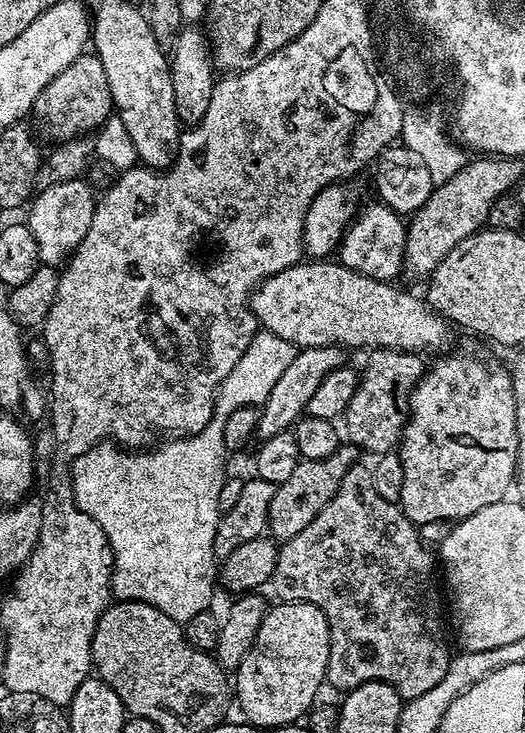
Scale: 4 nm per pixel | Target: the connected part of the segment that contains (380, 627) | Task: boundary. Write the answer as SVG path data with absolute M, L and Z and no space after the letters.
M360 462L353 464L346 474L346 478L342 478L342 486L338 486L338 494L334 494L334 498L330 498L330 502L326 502L326 506L322 506L318 518L314 518L314 522L310 522L310 526L306 526L306 530L302 530L302 534L294 534L294 538L285 540L279 545L280 553L278 562L274 566L270 588L276 591L275 599L277 601L286 604L313 604L318 606L318 610L322 610L330 630L330 658L326 677L329 685L333 684L340 694L347 694L360 684L377 680L383 684L394 686L401 701L407 702L418 698L418 694L426 694L426 690L430 690L448 669L450 651L448 652L448 640L444 637L444 620L440 617L442 588L438 583L438 560L433 549L420 539L419 527L412 524L410 518L406 518L404 509L400 507L399 503L387 500L378 494L372 481L371 467L363 468L362 464Z

